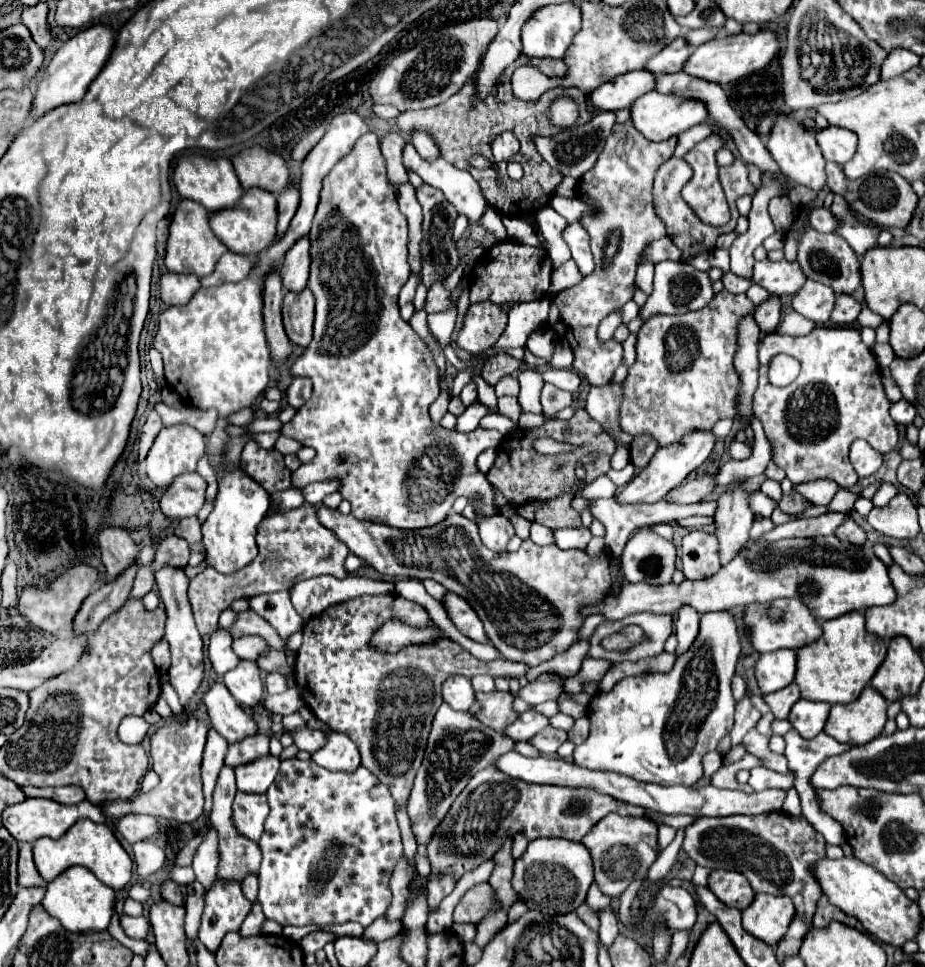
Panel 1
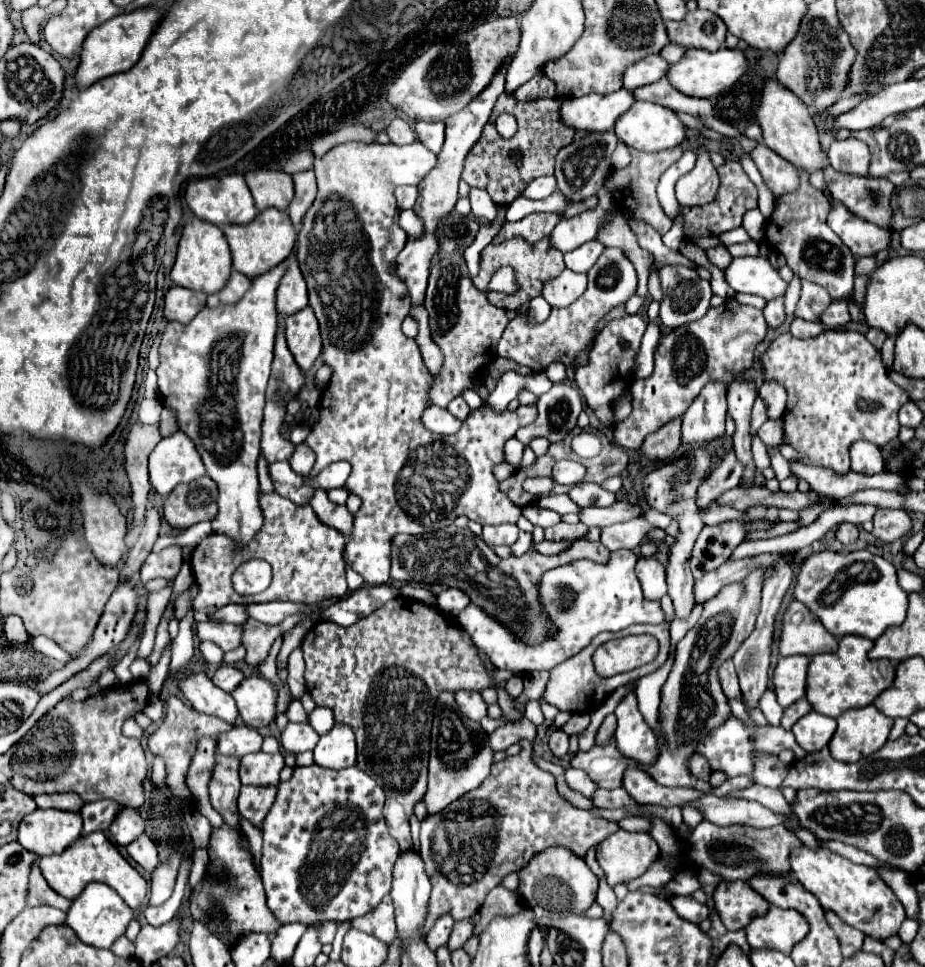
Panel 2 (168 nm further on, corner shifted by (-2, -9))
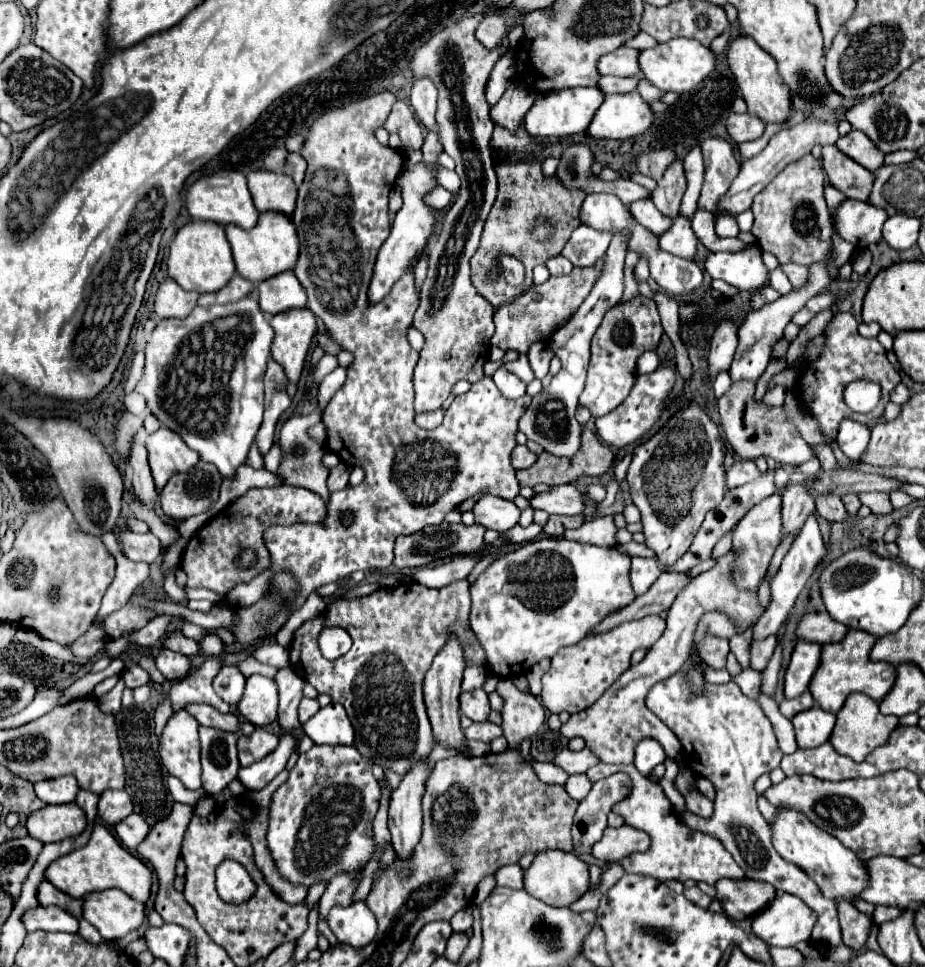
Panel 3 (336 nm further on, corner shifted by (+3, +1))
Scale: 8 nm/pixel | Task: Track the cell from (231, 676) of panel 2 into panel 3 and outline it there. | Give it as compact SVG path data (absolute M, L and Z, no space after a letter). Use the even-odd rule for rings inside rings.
M228 665L228 667L222 667L222 671L216 675L214 679L214 689L216 693L228 703L228 705L238 705L242 693L244 693L244 685L246 685L246 679L244 675L240 673L240 669L236 665Z

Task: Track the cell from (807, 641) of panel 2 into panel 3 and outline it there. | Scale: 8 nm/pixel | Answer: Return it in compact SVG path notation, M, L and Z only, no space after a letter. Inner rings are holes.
M814 591L810 597L808 611L806 611L804 619L798 623L796 635L800 639L824 645L824 643L834 643L834 641L844 639L846 633L848 633L848 627L840 625L838 621L832 621L828 611L824 609L820 593Z

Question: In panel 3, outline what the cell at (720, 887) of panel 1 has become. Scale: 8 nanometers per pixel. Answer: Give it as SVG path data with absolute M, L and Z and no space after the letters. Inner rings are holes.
M722 879L716 883L716 891L724 913L734 921L754 917L768 901L776 899L776 889L772 889L772 885L754 879Z

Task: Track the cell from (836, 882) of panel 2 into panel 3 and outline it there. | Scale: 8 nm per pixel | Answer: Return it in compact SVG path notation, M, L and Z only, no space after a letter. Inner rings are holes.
M778 807L776 817L770 821L772 827L772 843L776 851L790 863L796 863L802 867L818 885L824 897L832 899L844 899L848 903L858 901L858 893L868 885L868 873L864 861L856 857L848 847L840 845L836 837L824 833L820 827L812 825L808 817L796 809Z

